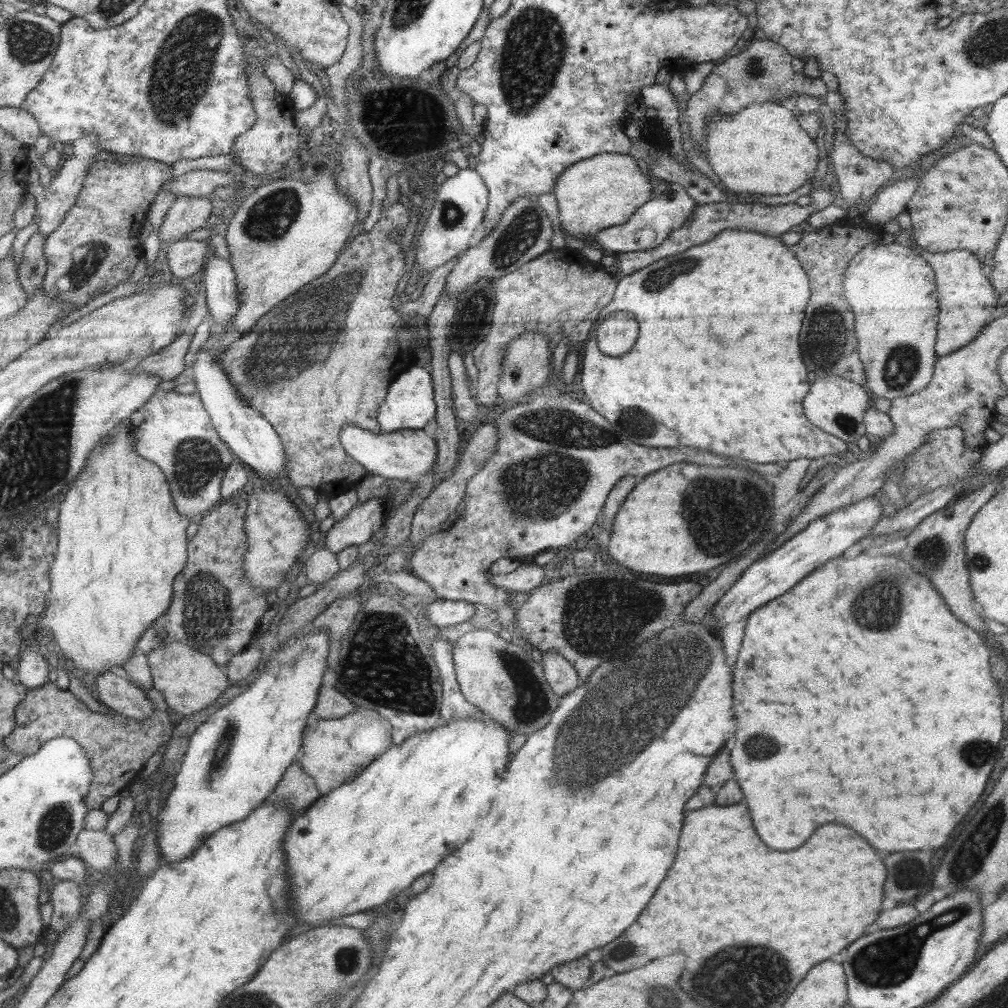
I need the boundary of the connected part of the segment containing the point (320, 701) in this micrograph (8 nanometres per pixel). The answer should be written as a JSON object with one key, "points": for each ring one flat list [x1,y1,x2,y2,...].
{"points":[[322,685,319,688,314,714,320,719,328,720,342,718,356,710,355,705,347,696,344,696,333,686]]}

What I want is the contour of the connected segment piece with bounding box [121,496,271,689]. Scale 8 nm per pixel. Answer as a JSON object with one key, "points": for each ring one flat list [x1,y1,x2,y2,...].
{"points":[[234,496,229,498,228,500,224,500,219,502,212,511,207,515,206,518,203,518,200,525,198,532,192,537,191,540,188,541,187,545,187,563,186,566,182,569,182,572,173,582,173,597,168,607,166,613,164,613,158,620,155,620,151,624,151,627,148,630,144,631,142,638,140,638,139,642,136,643,134,647,132,656,125,662,121,664,121,667,127,672,128,676,132,677,133,681,130,681,133,685,136,685,139,689,142,688,153,688,153,676,151,675,150,667,148,666,148,653,151,650,154,650,157,644,168,643,168,642,181,642,182,644,187,644,192,648,195,648,198,652,203,652,212,658,212,660,218,664,219,666,227,665,228,661,234,656,242,652,245,648,247,648,251,643,252,640,257,634,258,631,258,623,262,620,262,616,264,616,264,612,269,610,271,599,267,598,264,593,261,593,260,589,254,588,252,583,249,581,248,577,245,577,245,570,243,567,243,558,244,553,246,553,246,549,248,549,248,537,247,532,245,531,245,516,247,511,247,501,241,499,239,496]]}

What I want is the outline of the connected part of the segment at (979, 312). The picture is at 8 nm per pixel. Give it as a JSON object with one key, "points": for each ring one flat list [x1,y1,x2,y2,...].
{"points":[[922,248,918,254,927,260,936,274,936,294,939,302,938,340,936,354,946,356,972,342,992,318,999,314,995,288,990,284,985,266,972,252,962,249,931,253]]}

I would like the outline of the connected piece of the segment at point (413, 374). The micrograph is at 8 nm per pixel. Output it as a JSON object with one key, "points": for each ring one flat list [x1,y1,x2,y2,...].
{"points":[[412,364,392,379,384,403,378,409,377,421,383,432,392,432,401,428,418,430,423,429,435,418,435,414,436,402,431,374,423,367]]}

